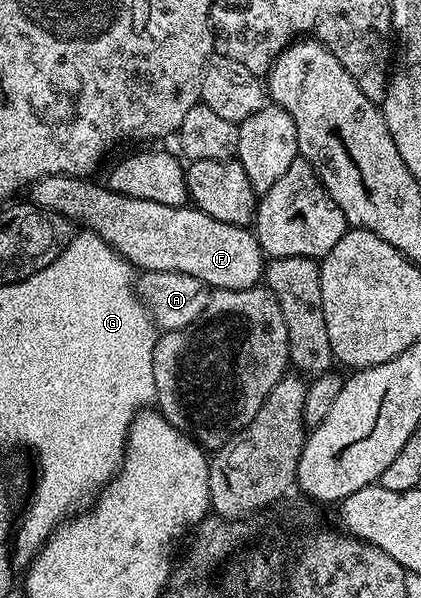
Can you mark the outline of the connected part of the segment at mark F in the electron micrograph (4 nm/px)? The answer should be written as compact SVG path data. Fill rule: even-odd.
M43 175L38 181L29 183L26 188L27 202L35 207L45 207L48 211L57 211L75 221L81 228L94 232L102 241L111 245L127 263L141 272L173 271L186 273L190 277L198 277L209 289L217 291L241 291L247 287L257 286L261 282L266 256L260 242L248 227L226 225L226 221L214 221L197 207L185 205L158 205L158 201L142 201L136 197L126 197L111 191L107 185L100 187L88 177L74 175Z

